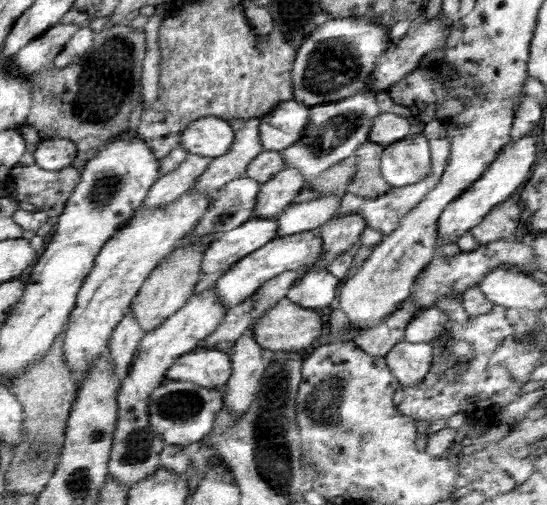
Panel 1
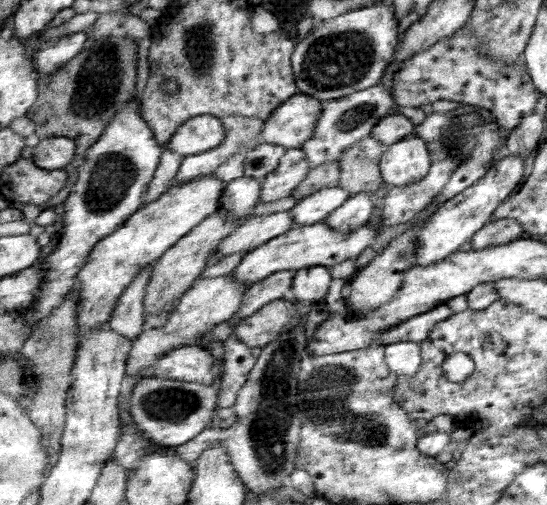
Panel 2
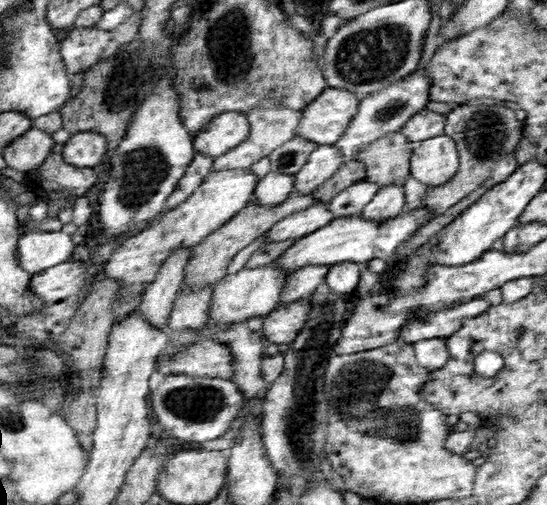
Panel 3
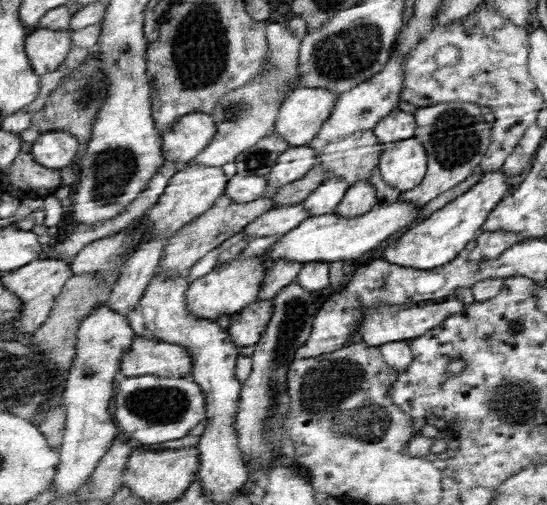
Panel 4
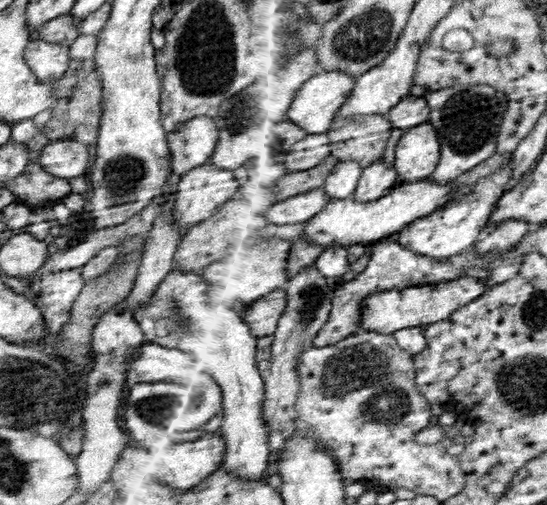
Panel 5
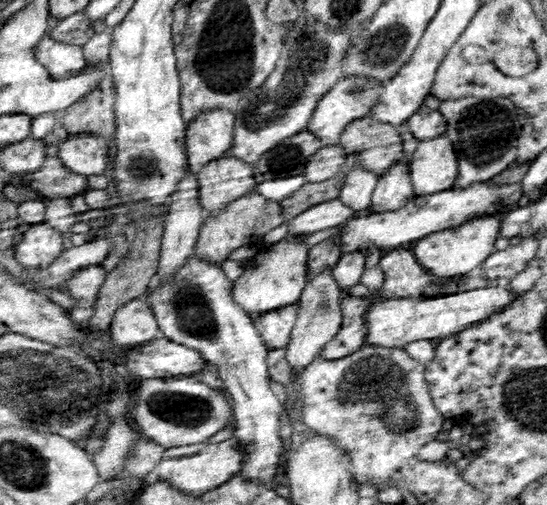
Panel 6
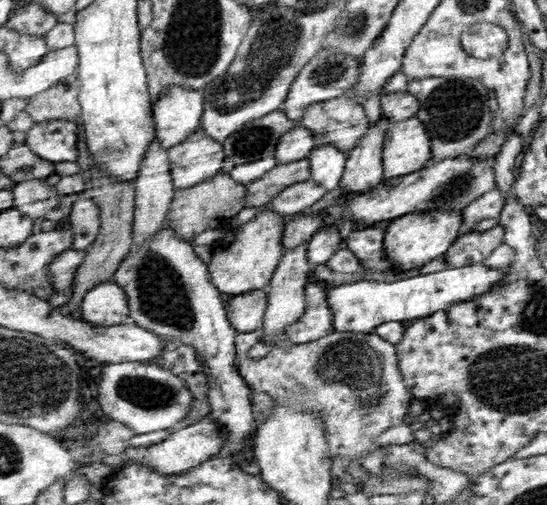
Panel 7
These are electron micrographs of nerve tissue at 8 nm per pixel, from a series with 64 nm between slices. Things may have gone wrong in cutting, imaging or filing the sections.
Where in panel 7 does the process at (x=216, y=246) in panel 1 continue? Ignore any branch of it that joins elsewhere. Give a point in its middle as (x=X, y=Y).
(x=295, y=198)

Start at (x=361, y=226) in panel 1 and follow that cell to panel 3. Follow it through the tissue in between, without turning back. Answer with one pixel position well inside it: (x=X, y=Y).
(x=390, y=204)

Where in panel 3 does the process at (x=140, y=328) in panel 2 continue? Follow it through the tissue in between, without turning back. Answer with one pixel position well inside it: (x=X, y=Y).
(x=159, y=300)

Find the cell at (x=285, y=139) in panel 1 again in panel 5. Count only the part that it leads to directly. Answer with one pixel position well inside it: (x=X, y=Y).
(x=318, y=103)

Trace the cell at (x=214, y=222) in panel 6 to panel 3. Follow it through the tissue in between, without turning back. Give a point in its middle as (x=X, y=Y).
(x=209, y=263)

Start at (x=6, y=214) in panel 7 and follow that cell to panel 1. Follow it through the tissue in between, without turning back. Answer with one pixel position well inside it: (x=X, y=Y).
(x=3, y=262)

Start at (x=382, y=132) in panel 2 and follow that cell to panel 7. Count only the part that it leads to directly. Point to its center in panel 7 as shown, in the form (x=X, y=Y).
(x=400, y=107)

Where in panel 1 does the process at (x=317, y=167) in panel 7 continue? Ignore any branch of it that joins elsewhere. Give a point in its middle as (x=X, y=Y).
(x=302, y=218)

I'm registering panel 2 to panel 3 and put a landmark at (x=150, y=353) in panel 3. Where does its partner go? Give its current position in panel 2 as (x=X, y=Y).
(x=119, y=355)

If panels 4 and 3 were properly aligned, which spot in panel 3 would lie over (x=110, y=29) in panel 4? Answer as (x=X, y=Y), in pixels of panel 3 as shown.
(x=140, y=27)

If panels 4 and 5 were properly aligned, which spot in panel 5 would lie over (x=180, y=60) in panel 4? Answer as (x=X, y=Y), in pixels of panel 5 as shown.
(x=186, y=67)

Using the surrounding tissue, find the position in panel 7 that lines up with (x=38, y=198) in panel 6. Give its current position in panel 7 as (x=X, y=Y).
(x=7, y=185)

